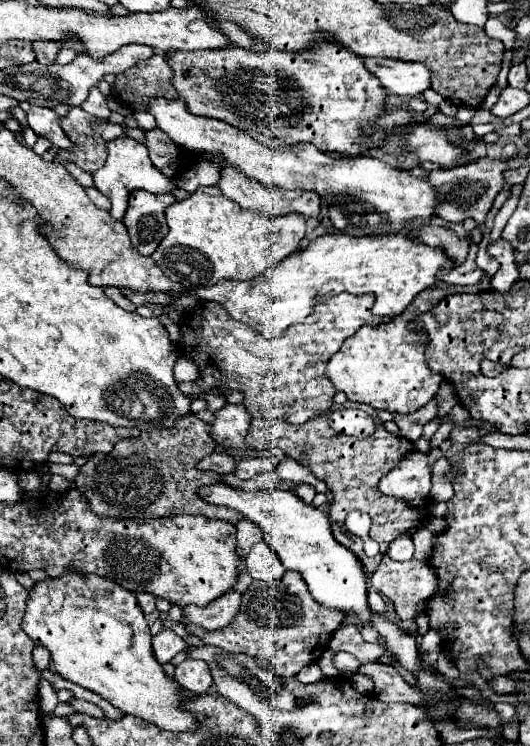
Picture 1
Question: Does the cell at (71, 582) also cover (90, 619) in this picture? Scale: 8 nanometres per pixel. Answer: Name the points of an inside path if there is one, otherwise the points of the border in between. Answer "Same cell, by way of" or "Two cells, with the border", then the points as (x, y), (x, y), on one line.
Same cell, by way of (72, 613)

